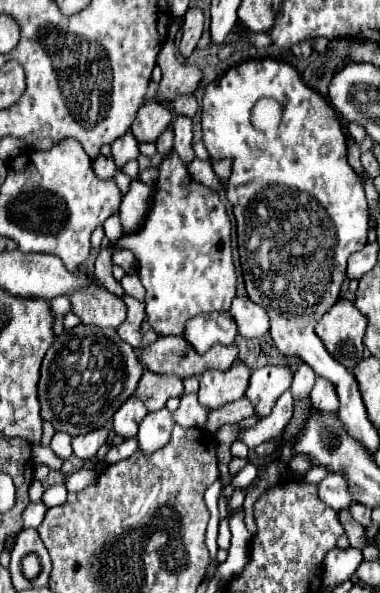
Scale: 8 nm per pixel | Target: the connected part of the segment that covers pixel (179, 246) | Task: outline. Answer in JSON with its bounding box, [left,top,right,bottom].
[114,154,236,336]

